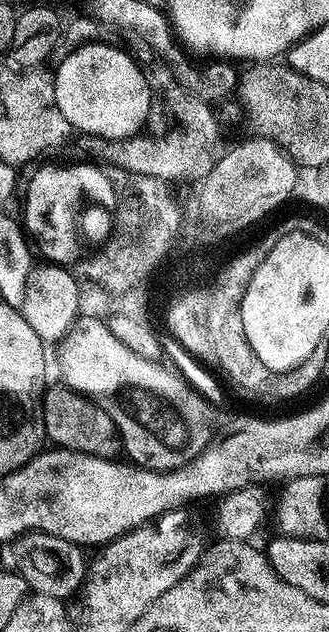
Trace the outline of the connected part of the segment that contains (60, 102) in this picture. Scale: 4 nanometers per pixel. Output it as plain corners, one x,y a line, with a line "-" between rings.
85,43
68,52
65,55
66,59
55,67
54,101
59,113
63,113
63,117
72,125
74,132
82,131
85,137
129,139
145,126
145,118
148,117
149,91
141,73
142,66
138,62
135,63
127,52
120,51
118,47
110,43

